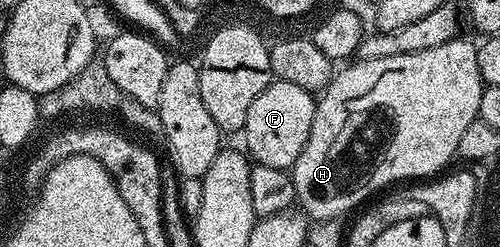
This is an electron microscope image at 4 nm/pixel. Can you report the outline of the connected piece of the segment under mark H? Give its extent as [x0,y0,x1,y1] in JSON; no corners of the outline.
[291,36,483,222]

